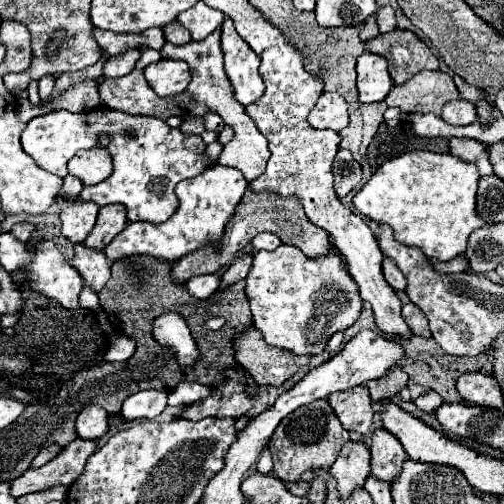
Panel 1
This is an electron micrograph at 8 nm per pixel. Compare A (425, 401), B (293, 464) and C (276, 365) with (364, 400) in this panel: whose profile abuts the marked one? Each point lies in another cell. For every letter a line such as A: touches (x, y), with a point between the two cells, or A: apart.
A: apart
B: touches (337, 416)
C: apart

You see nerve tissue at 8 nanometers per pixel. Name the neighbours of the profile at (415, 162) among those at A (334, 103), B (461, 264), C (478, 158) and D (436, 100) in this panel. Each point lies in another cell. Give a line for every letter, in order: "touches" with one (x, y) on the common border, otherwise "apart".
A: apart
B: touches (448, 260)
C: touches (467, 161)
D: apart

